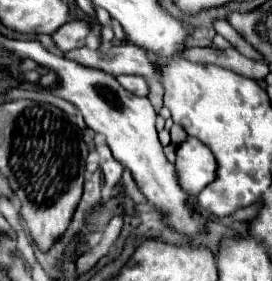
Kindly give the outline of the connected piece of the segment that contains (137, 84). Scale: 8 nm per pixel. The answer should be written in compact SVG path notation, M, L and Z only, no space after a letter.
M122 74L122 76L116 76L116 80L136 96L146 96L148 94L148 86L146 86L142 76L126 76L126 74Z

